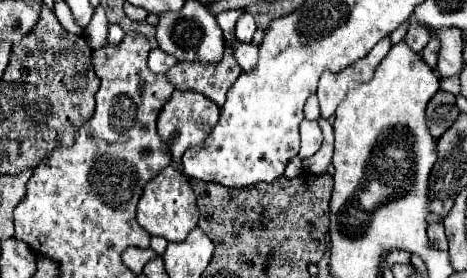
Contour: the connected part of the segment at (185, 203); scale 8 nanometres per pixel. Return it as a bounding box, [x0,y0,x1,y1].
[137,164,199,242]

